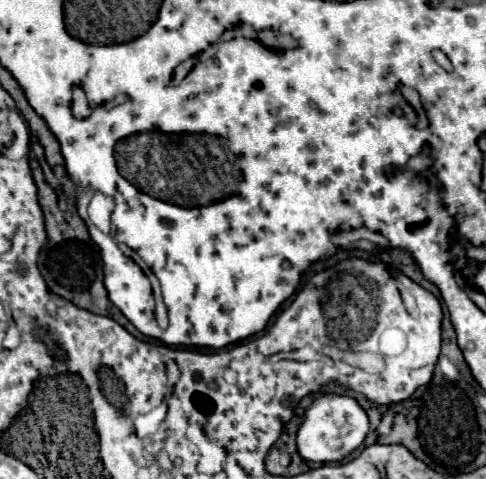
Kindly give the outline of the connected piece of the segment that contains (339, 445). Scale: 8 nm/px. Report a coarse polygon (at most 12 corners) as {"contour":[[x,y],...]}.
{"contour":[[324,394],[298,428],[308,462],[340,462],[368,434],[350,396]]}

